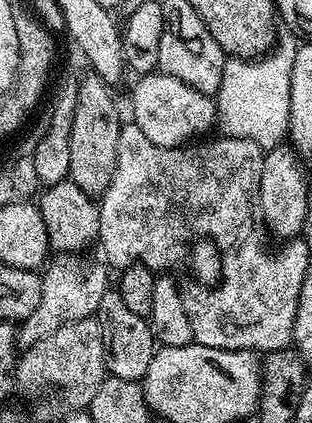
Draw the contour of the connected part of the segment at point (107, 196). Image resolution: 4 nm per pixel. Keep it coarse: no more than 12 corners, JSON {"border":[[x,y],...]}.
{"border":[[123,122],[98,203],[111,268],[190,235],[258,249],[256,141],[152,145]]}

